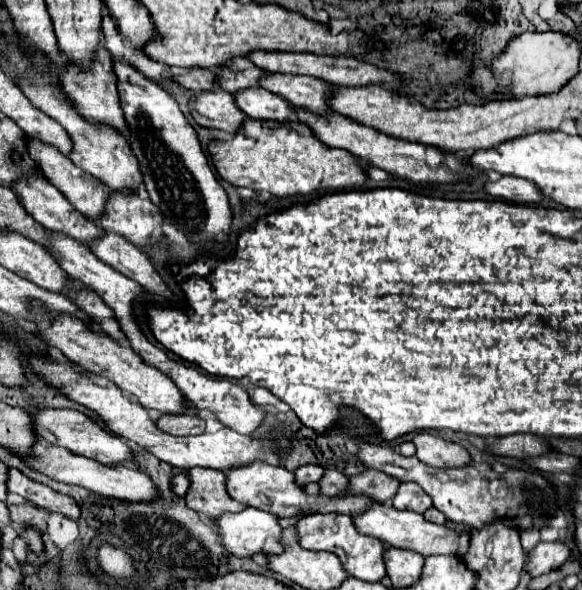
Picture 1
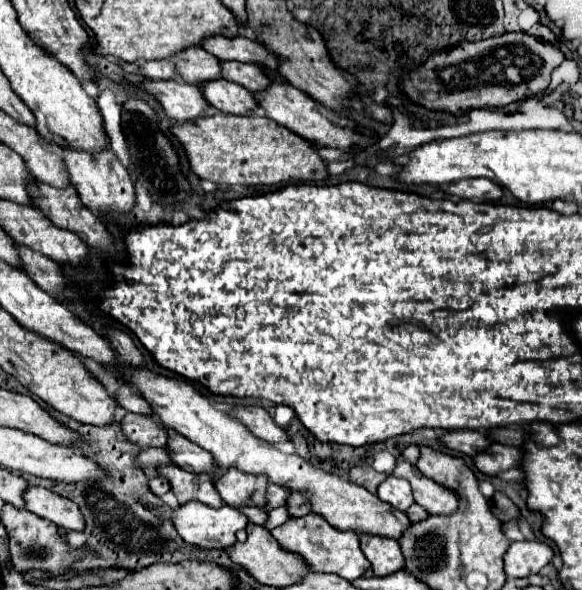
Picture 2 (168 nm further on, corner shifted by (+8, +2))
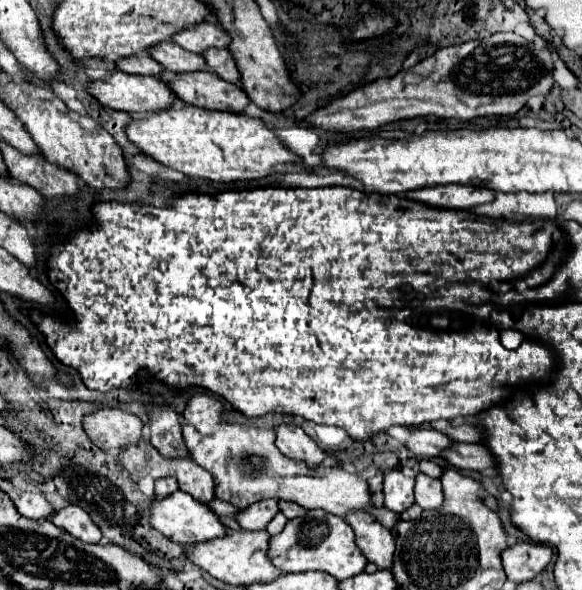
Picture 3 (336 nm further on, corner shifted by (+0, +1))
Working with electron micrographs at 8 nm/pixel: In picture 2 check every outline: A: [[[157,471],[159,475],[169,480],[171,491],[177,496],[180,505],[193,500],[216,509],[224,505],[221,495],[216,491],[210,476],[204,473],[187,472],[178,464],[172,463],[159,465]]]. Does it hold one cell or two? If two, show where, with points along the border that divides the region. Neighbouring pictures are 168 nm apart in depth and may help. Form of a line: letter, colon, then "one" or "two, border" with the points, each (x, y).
A: one

